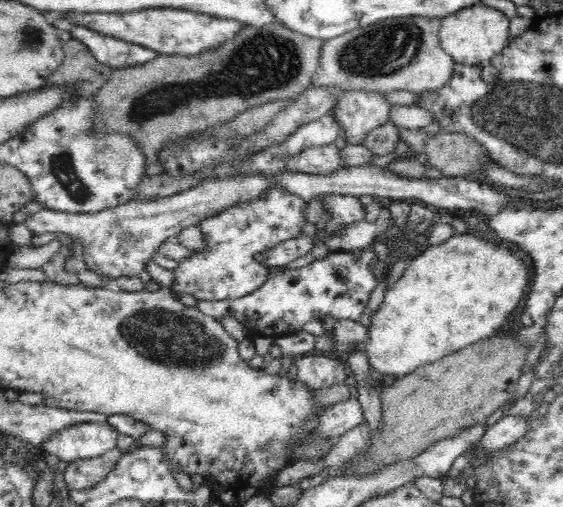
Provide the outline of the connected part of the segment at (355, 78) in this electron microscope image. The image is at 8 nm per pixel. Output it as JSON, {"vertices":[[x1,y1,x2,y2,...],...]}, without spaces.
{"vertices":[[409,16,382,19,326,39,309,88,338,87,343,91,437,91,453,75,455,60,439,41,441,18]]}

